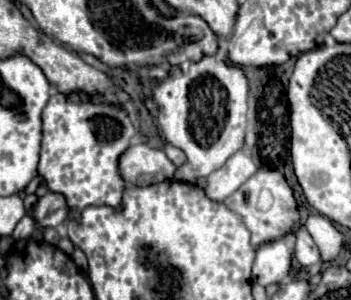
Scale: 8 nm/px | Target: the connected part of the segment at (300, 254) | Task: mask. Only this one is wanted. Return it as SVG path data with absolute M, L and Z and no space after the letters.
M300 224L298 228L294 228L294 234L296 234L296 260L302 266L318 264L320 262L320 252L318 252L314 240L310 238L306 226Z

